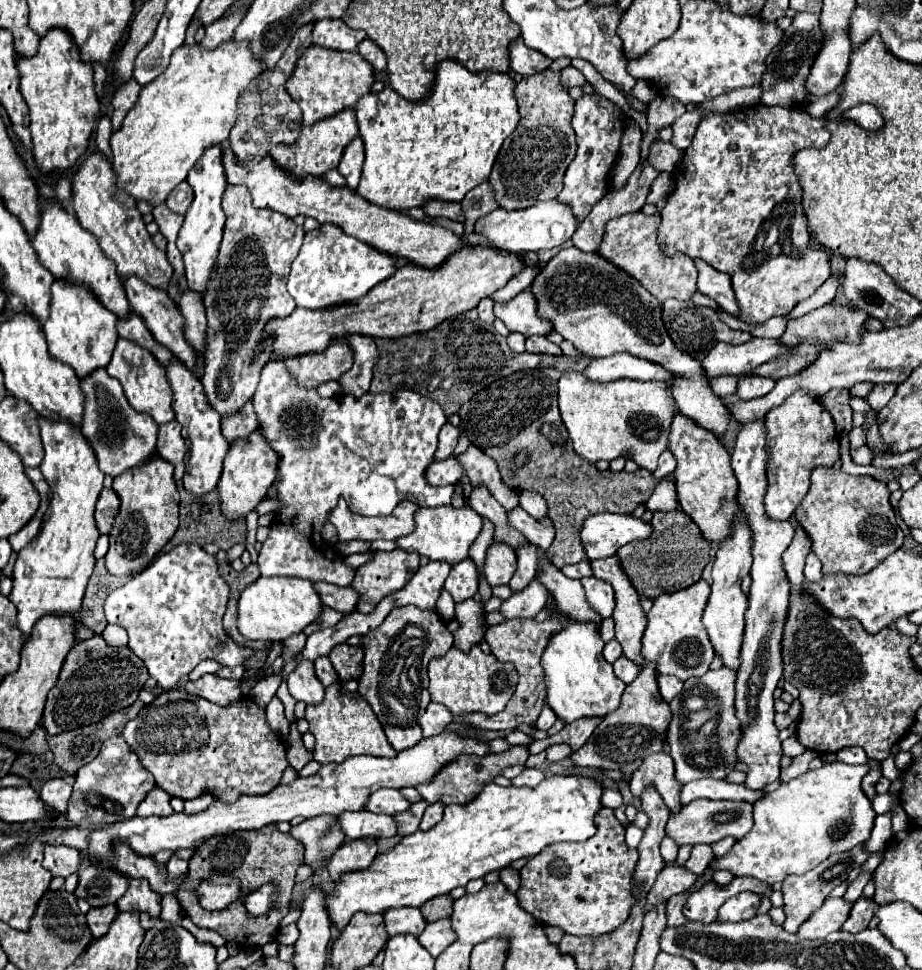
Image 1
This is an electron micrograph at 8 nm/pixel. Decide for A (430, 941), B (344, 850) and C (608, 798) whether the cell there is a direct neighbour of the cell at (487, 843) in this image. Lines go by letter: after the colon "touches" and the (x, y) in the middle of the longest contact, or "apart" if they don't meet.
A: apart
B: touches (356, 871)
C: touches (601, 797)

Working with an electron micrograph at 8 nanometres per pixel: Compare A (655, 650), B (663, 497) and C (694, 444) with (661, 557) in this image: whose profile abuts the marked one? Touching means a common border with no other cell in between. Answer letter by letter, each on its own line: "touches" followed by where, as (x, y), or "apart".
A: touches (676, 590)
B: touches (666, 511)
C: touches (694, 523)

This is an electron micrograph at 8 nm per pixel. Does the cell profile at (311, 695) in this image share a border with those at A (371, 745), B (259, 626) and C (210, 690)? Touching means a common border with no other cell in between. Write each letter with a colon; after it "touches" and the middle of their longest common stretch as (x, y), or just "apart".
A: touches (319, 701)
B: apart
C: apart

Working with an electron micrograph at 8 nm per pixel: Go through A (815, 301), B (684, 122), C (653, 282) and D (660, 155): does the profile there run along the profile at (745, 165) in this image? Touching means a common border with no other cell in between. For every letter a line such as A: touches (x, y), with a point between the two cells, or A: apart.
A: touches (808, 296)
B: touches (694, 132)
C: touches (661, 245)
D: touches (678, 162)

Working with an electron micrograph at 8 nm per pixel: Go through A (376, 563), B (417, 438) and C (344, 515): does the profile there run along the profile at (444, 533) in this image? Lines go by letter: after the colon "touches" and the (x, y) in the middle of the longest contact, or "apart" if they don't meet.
A: touches (409, 551)
B: touches (434, 506)
C: touches (413, 527)

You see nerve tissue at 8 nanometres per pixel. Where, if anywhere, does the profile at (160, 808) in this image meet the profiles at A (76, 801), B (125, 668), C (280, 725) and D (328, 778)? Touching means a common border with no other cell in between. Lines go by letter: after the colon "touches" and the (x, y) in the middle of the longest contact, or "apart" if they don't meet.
A: touches (144, 798)
B: apart
C: apart
D: touches (154, 815)

